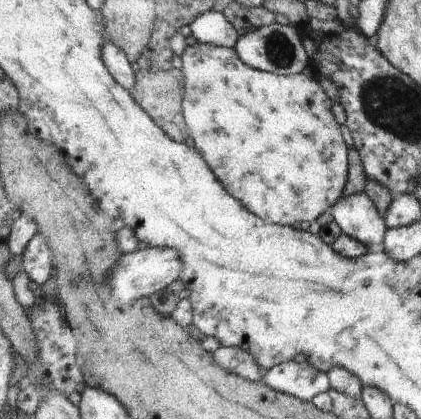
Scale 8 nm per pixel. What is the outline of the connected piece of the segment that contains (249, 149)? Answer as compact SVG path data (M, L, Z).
M196 42L181 55L185 75L184 117L195 149L220 179L222 186L246 210L270 224L294 226L317 220L342 199L348 172L349 148L332 114L332 101L310 77L280 76L246 66L237 51Z

